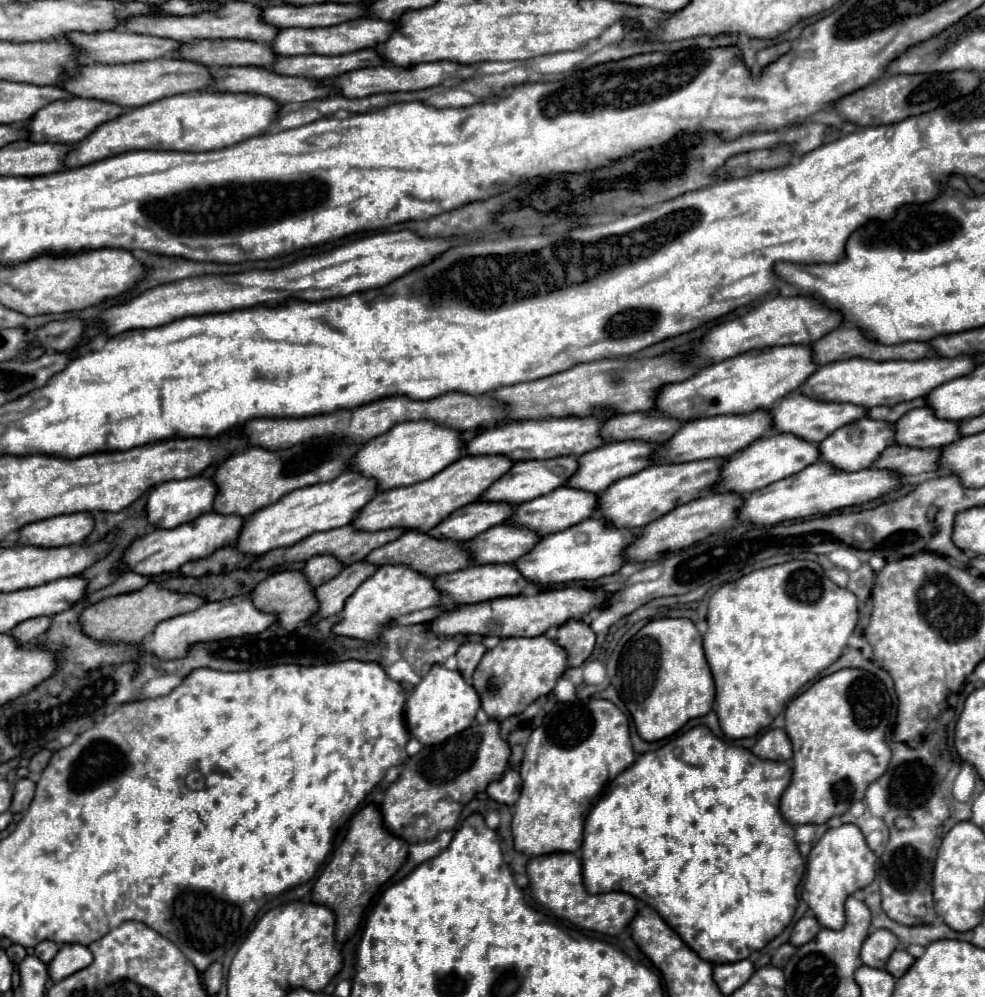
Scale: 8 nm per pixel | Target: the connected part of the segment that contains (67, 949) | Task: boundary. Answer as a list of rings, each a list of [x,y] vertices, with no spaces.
[[[68,943],[68,945],[62,945],[58,955],[50,961],[48,969],[50,969],[50,977],[54,981],[62,981],[66,979],[68,975],[88,967],[92,963],[92,953],[86,945],[80,945],[80,943]]]

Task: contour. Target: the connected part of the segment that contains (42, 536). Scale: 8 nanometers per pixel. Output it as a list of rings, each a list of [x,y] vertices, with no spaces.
[[[70,513],[58,515],[44,521],[28,523],[20,529],[20,545],[34,547],[62,547],[84,543],[88,535],[94,531],[92,513]]]

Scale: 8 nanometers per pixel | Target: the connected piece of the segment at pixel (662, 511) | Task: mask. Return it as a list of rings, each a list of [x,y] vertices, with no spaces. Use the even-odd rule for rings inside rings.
[[[700,459],[690,463],[658,463],[646,467],[636,475],[616,481],[604,493],[600,493],[600,513],[616,527],[642,529],[646,523],[660,519],[674,507],[686,505],[694,499],[700,499],[704,493],[710,493],[710,487],[714,487],[714,479],[718,479],[718,467],[722,467],[722,463],[724,459]]]

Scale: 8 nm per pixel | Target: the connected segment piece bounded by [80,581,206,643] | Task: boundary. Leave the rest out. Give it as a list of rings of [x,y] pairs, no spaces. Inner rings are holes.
[[[152,581],[138,591],[124,593],[124,595],[118,595],[118,597],[108,597],[104,601],[94,603],[92,607],[88,607],[82,613],[80,623],[82,623],[84,633],[98,639],[98,641],[140,643],[144,639],[148,639],[154,633],[154,627],[158,623],[162,623],[164,619],[178,617],[182,613],[190,613],[190,611],[202,607],[204,603],[206,603],[206,599],[200,597],[200,595],[170,591],[170,589],[164,589],[160,583]]]

